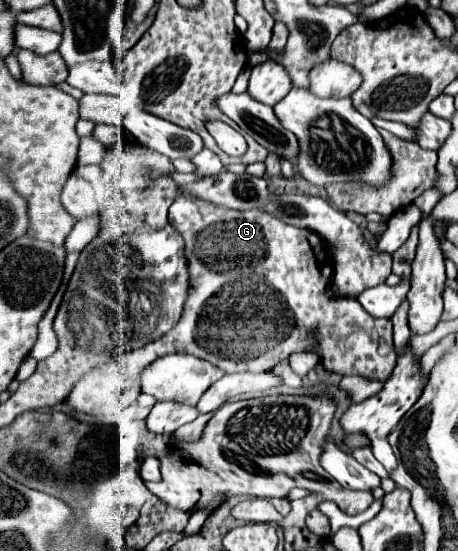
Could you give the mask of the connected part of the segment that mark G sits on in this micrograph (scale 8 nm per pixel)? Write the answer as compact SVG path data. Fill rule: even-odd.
M190 193L178 195L178 199L170 207L168 219L170 225L184 239L186 261L190 269L190 287L182 317L176 323L176 327L166 335L162 335L158 341L152 341L150 345L144 345L142 349L136 349L126 357L100 365L92 369L88 375L84 375L86 383L82 377L66 397L66 403L74 411L84 415L98 415L104 413L110 405L120 407L132 405L142 393L140 373L152 361L170 353L190 353L210 361L212 365L216 365L226 373L242 373L242 371L268 371L278 361L286 359L292 353L314 349L318 353L320 365L326 371L334 371L338 375L360 375L376 381L390 379L396 365L392 323L388 319L374 321L374 317L366 317L366 313L362 313L362 305L358 305L356 299L328 295L328 289L332 285L330 275L334 275L332 269L334 255L330 245L326 245L326 241L322 241L318 233L286 225L276 215L262 209L250 211L226 209L212 205L204 199L198 199Z

